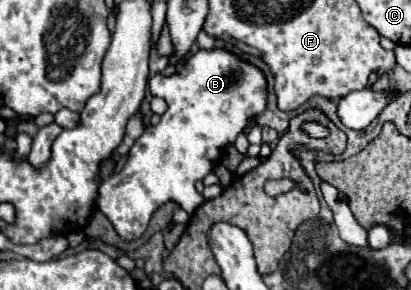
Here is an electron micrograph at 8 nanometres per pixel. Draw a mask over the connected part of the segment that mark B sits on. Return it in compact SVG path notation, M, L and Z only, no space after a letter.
M199 50L197 54L187 58L181 72L173 76L155 74L149 80L151 94L161 96L169 108L161 116L161 122L157 126L147 126L145 132L135 140L121 172L113 174L109 180L101 182L99 186L97 210L101 210L109 218L109 222L113 224L121 240L131 242L139 238L147 230L153 212L167 202L179 204L179 208L183 208L187 214L193 214L197 206L205 202L205 198L195 190L195 182L203 180L205 174L213 170L223 150L229 144L233 144L235 138L243 132L243 128L247 126L247 120L253 120L257 114L265 110L267 106L265 86L267 82L259 68L239 60L235 54L227 50Z

